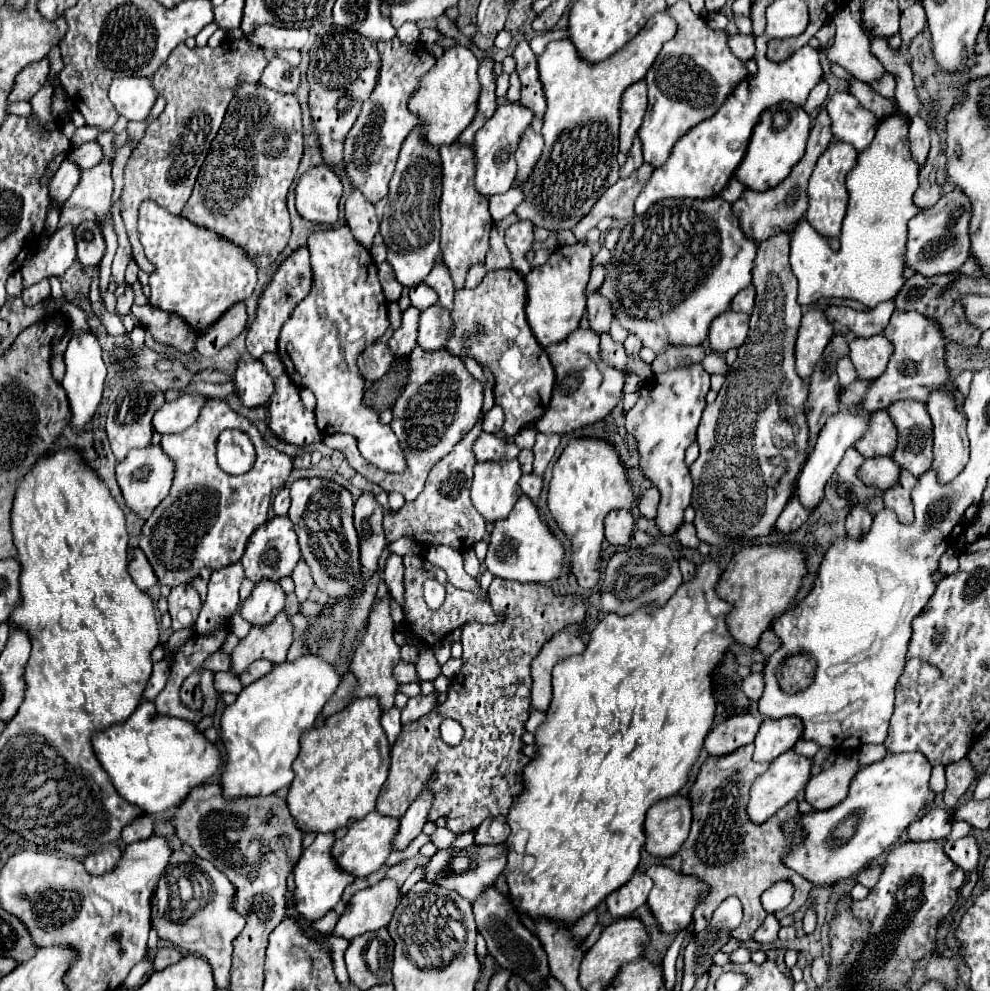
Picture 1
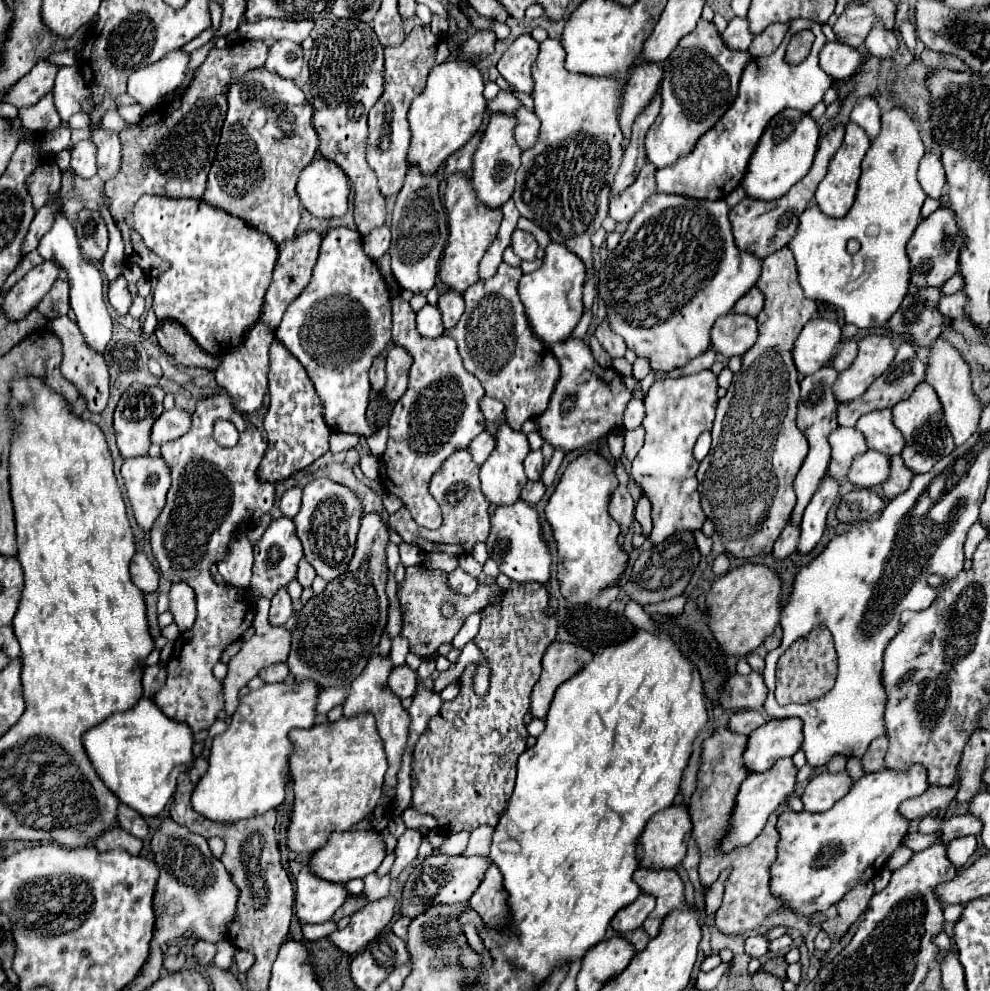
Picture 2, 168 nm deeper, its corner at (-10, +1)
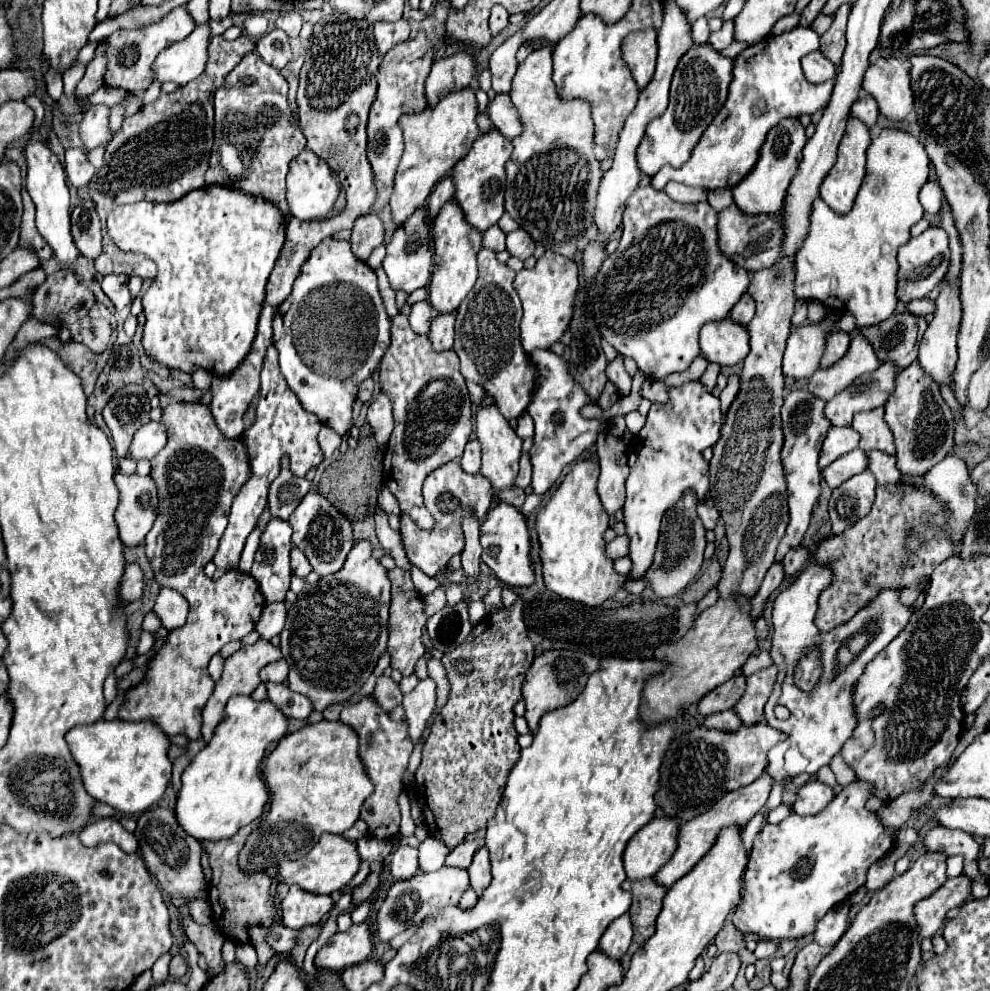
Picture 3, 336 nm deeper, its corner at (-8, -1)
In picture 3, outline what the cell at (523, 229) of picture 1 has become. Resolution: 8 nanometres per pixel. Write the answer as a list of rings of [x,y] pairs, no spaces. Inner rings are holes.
[[[522,228],[506,234],[506,250],[508,250],[508,254],[522,260],[522,262],[534,254],[534,246],[536,246],[534,240]]]

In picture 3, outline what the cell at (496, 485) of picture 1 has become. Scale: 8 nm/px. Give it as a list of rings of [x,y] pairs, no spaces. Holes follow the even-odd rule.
[[[496,404],[480,406],[476,412],[476,438],[482,446],[482,474],[492,482],[494,492],[498,494],[504,488],[514,486],[514,478],[518,474],[518,460],[522,452],[522,440],[510,426],[510,422],[498,412]]]

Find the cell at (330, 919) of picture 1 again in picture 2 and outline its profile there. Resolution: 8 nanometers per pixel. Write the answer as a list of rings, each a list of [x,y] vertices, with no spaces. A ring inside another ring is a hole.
[[[324,922],[324,924],[304,924],[302,932],[306,940],[322,940],[328,938],[332,932],[338,930],[336,922]]]

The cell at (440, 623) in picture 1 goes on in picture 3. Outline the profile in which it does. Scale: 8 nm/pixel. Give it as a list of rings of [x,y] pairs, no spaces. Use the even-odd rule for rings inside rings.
[[[392,568],[386,572],[388,580],[392,584],[392,598],[390,598],[390,620],[388,620],[388,648],[386,652],[390,654],[390,666],[394,670],[400,670],[404,676],[410,676],[414,672],[414,664],[420,656],[424,656],[426,648],[420,640],[422,630],[426,626],[426,614],[424,614],[424,602],[420,594],[416,592],[410,572],[404,572],[400,568]]]

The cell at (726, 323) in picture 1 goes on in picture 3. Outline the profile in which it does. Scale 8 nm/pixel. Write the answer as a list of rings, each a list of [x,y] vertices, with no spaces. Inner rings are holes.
[[[730,318],[708,322],[700,330],[700,350],[708,362],[720,366],[736,366],[748,354],[748,332],[744,326],[732,324]]]

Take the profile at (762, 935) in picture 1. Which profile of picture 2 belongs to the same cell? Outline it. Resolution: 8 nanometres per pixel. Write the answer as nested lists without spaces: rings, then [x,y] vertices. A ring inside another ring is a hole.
[[[766,932],[764,934],[756,934],[756,936],[750,936],[746,940],[746,952],[752,956],[752,958],[760,958],[768,952],[768,944],[770,940],[766,938]]]

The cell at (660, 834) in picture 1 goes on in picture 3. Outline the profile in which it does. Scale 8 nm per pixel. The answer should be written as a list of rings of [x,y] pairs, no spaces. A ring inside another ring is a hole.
[[[654,818],[640,828],[624,850],[624,870],[630,880],[650,878],[674,854],[678,846],[678,824],[670,818]]]

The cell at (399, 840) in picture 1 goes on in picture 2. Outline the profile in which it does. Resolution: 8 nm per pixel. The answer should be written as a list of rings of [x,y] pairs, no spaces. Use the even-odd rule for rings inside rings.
[[[406,830],[400,838],[398,838],[398,844],[396,844],[396,862],[390,870],[390,876],[396,878],[400,874],[400,870],[404,870],[416,856],[418,856],[418,848],[422,844],[424,836],[420,830]]]

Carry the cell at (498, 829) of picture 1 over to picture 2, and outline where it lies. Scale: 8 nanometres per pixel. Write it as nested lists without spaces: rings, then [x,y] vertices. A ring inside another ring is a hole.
[[[480,826],[478,830],[472,832],[470,842],[464,850],[464,856],[488,856],[490,854],[490,844],[492,844],[492,826]]]

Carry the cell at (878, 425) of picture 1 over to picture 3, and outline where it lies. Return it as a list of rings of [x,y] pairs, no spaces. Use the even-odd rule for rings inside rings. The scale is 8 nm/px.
[[[874,408],[870,412],[860,412],[854,416],[852,428],[860,432],[860,448],[864,452],[882,450],[886,454],[894,454],[894,436],[884,422],[884,408]]]

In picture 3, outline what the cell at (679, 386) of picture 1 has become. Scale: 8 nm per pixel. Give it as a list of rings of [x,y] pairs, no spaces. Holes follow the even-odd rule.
[[[686,382],[670,390],[668,404],[652,404],[644,428],[632,438],[628,446],[630,476],[626,482],[626,502],[624,502],[624,526],[630,540],[628,558],[632,560],[628,576],[642,578],[654,558],[654,548],[658,542],[660,520],[664,512],[676,504],[684,490],[694,490],[698,496],[698,516],[706,530],[712,530],[718,522],[718,510],[710,496],[708,484],[708,460],[702,452],[714,446],[720,436],[722,412],[720,402],[710,392],[702,388],[700,382]]]

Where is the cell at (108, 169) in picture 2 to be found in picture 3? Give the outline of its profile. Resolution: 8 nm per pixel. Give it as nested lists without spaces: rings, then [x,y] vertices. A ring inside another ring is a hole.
[[[104,104],[92,106],[88,112],[84,112],[84,118],[80,122],[80,136],[88,150],[110,142],[110,130],[108,130],[108,116],[110,108]]]

